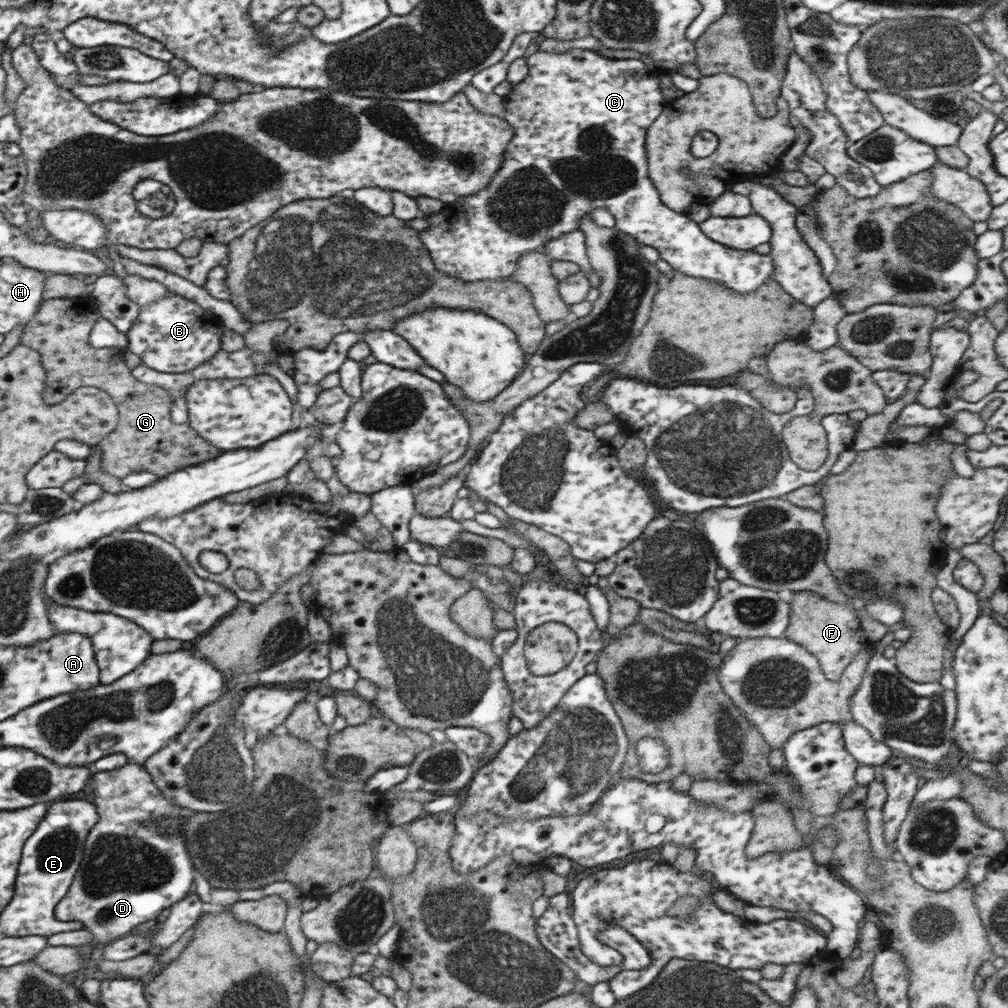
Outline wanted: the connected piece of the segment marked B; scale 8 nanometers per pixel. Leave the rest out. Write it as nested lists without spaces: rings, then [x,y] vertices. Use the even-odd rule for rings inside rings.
[[[178,294],[142,305],[142,312],[125,333],[126,350],[141,358],[148,368],[166,373],[190,371],[212,358],[221,348],[222,327],[211,312]]]

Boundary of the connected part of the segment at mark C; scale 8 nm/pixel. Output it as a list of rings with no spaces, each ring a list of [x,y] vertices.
[[[574,48],[568,52],[540,52],[537,51],[527,58],[528,74],[527,77],[518,84],[512,85],[512,90],[508,94],[506,101],[507,113],[504,116],[506,120],[516,131],[516,136],[508,144],[505,151],[505,160],[502,163],[501,170],[493,177],[492,183],[481,192],[470,197],[460,198],[454,204],[445,203],[440,212],[436,214],[422,215],[428,222],[428,227],[418,231],[424,247],[429,251],[430,257],[436,265],[438,271],[448,274],[450,277],[456,277],[468,282],[479,280],[502,281],[509,280],[512,273],[518,268],[517,261],[523,254],[532,251],[541,251],[542,247],[554,237],[572,232],[579,228],[580,219],[586,218],[586,215],[592,214],[596,208],[604,207],[614,215],[615,229],[619,234],[626,234],[638,239],[638,242],[645,246],[650,246],[659,253],[659,259],[663,259],[673,270],[680,270],[686,276],[694,278],[704,278],[716,280],[734,292],[748,294],[755,291],[760,284],[764,284],[769,277],[773,276],[774,264],[769,255],[760,255],[753,250],[734,249],[723,246],[722,244],[708,238],[699,227],[696,221],[690,219],[686,214],[680,214],[670,210],[659,198],[659,193],[654,184],[648,177],[647,151],[645,148],[645,137],[648,128],[656,121],[656,118],[663,112],[663,105],[667,101],[662,94],[658,71],[644,61],[638,59],[610,60],[606,56],[600,56],[594,51],[588,49]]]

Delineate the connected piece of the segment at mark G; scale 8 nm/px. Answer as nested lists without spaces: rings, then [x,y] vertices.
[[[91,296],[76,297],[75,299],[51,299],[45,301],[31,323],[24,326],[19,342],[20,345],[26,345],[32,350],[44,352],[44,364],[48,364],[48,404],[60,404],[71,395],[71,392],[86,385],[104,390],[114,398],[116,404],[119,404],[121,425],[116,428],[114,434],[108,435],[108,440],[99,443],[103,449],[100,470],[121,479],[140,471],[150,471],[158,477],[164,477],[186,467],[215,459],[220,455],[222,450],[208,443],[204,437],[195,432],[190,424],[172,422],[171,410],[174,400],[171,398],[171,394],[158,385],[140,382],[135,376],[132,376],[130,368],[126,368],[123,358],[124,347],[94,348],[90,344],[91,330],[94,322],[100,316],[98,303]]]

